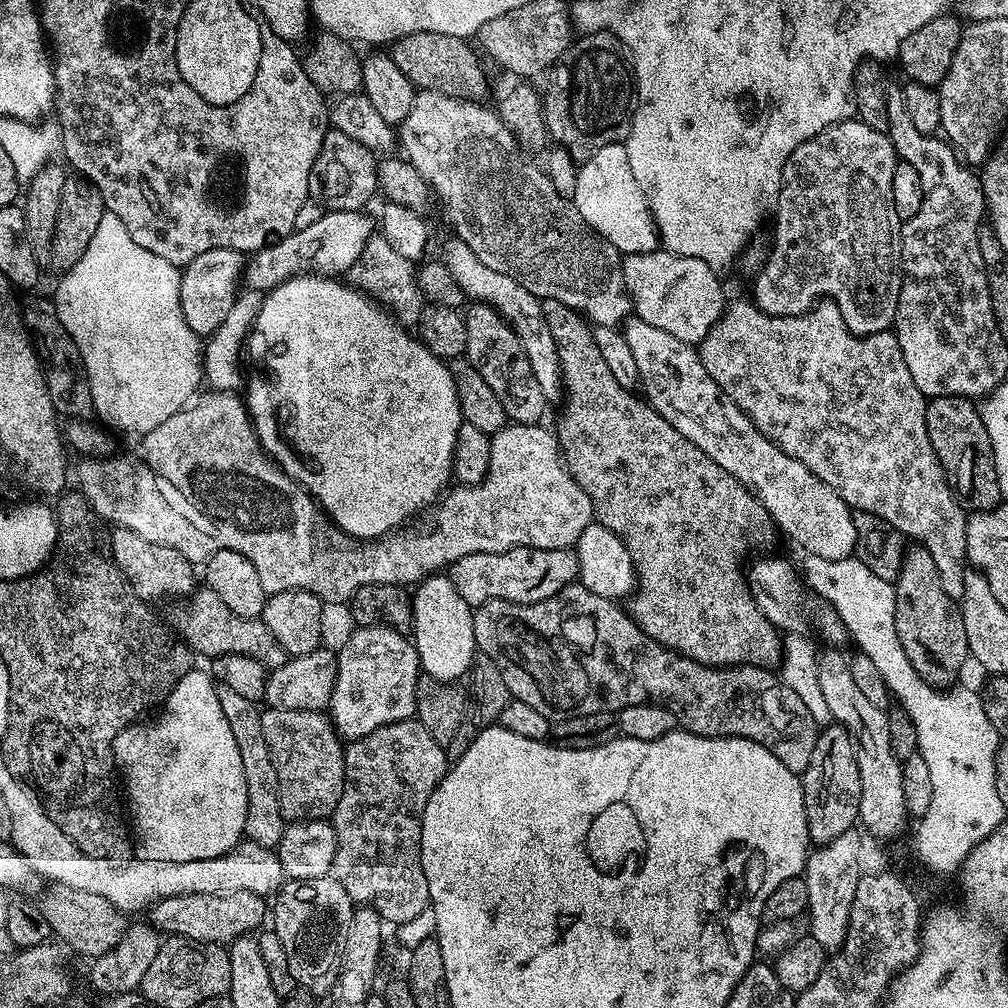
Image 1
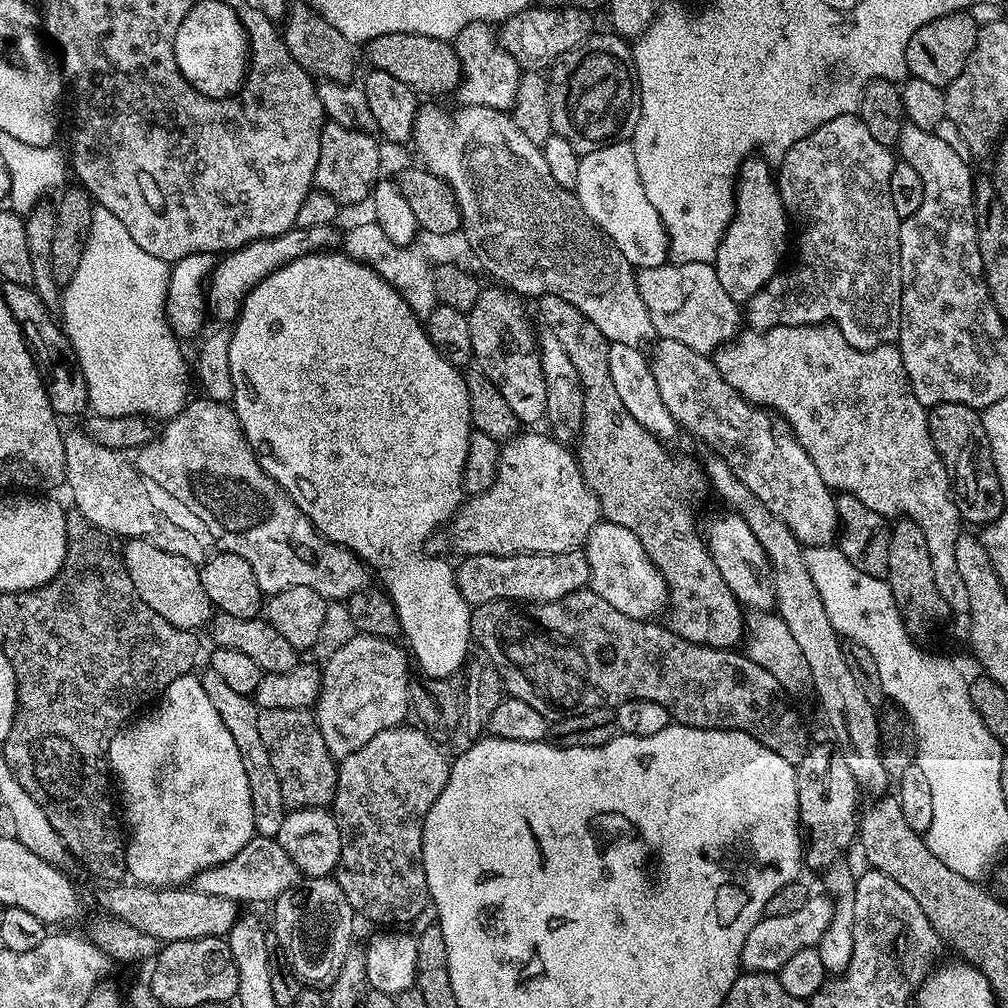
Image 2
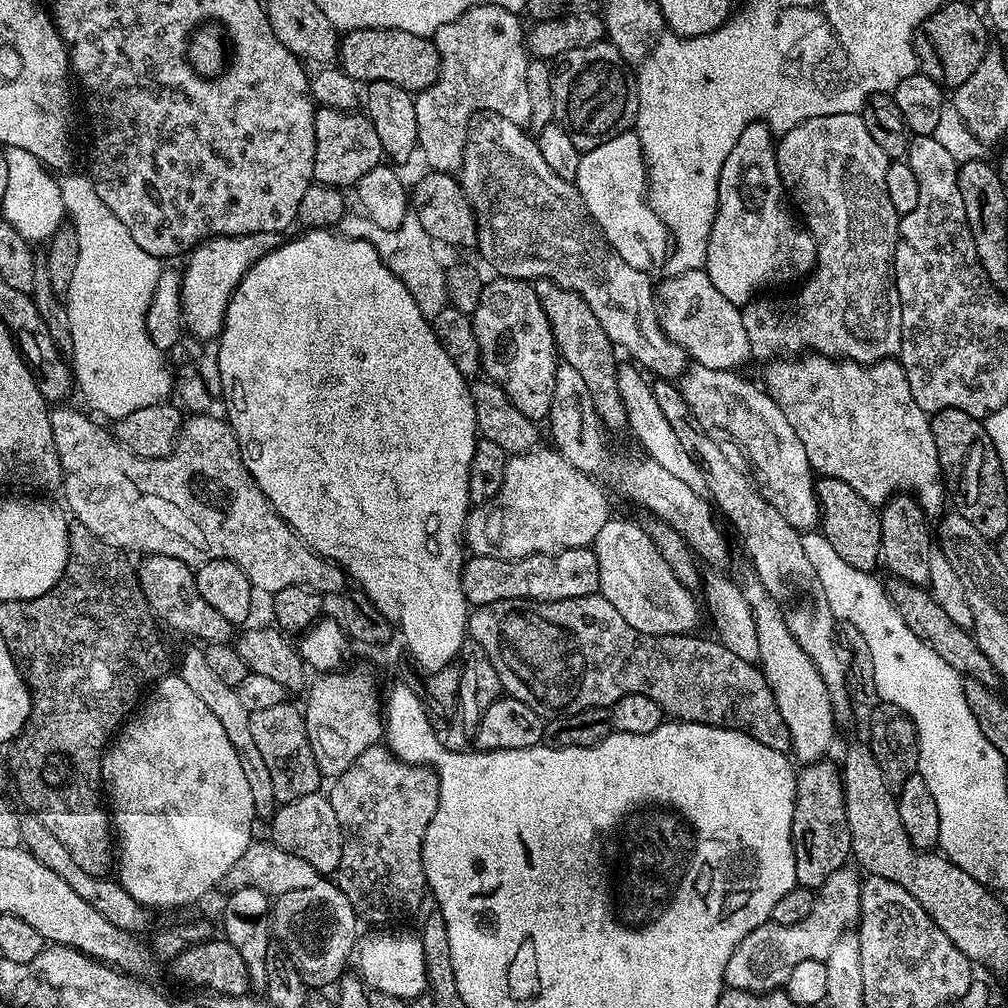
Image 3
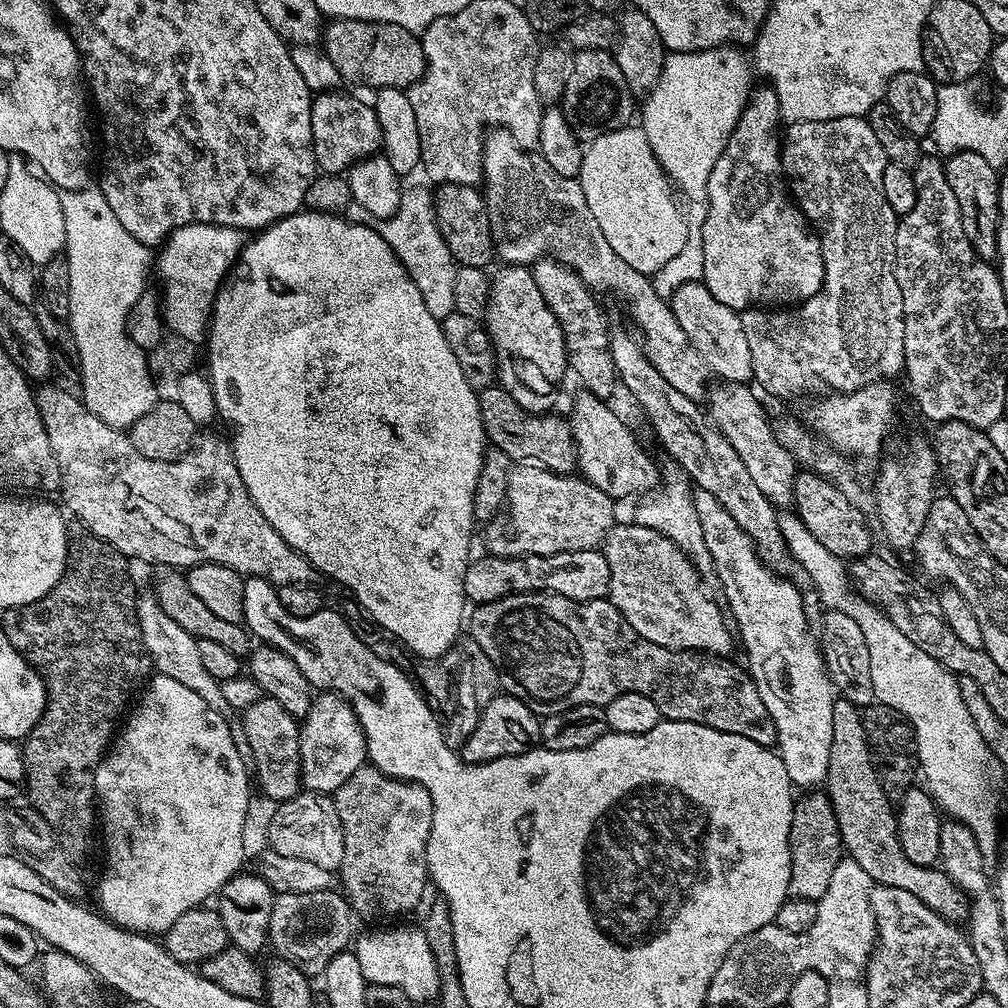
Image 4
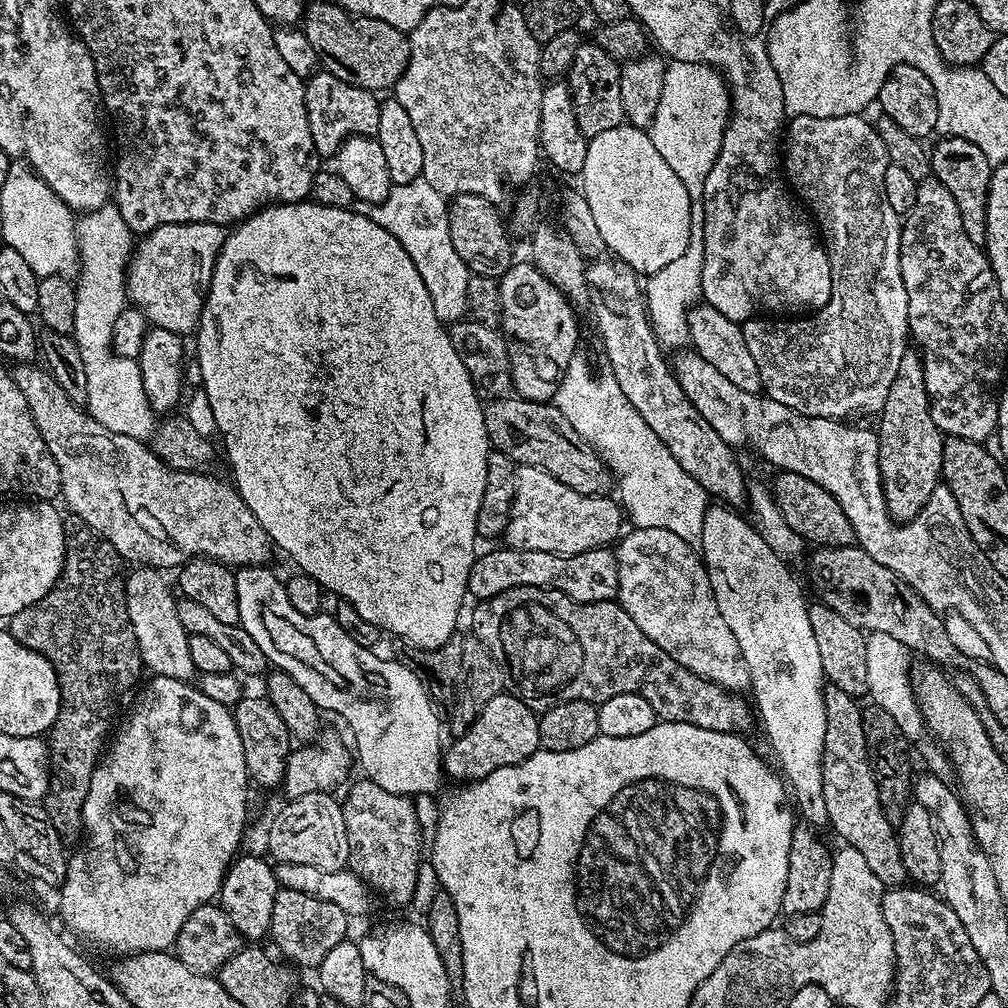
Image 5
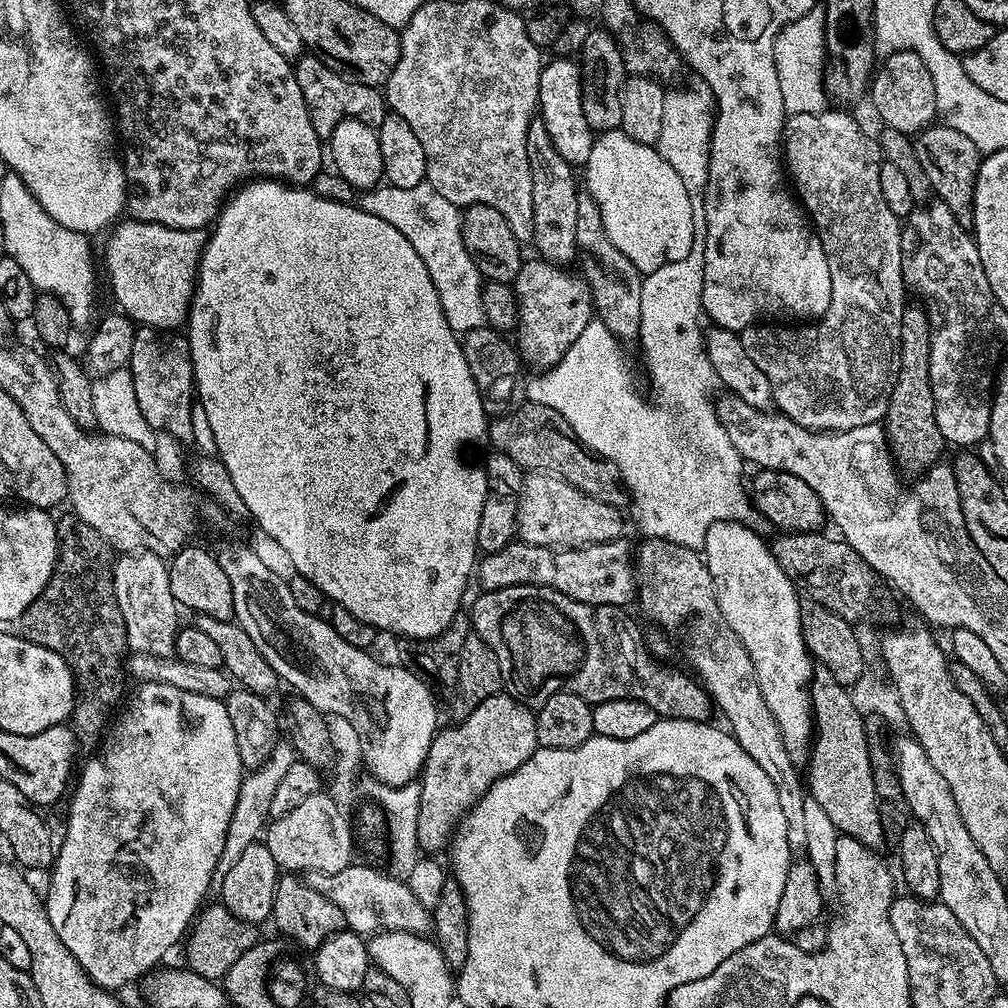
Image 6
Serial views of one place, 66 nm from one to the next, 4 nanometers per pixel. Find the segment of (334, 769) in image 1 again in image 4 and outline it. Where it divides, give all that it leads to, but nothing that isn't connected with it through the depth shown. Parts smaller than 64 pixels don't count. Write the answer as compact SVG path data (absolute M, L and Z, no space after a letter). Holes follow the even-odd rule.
M267 698L243 709L242 716L246 742L250 742L250 764L261 790L275 802L292 800L301 795L300 724L297 717L291 716L278 702Z

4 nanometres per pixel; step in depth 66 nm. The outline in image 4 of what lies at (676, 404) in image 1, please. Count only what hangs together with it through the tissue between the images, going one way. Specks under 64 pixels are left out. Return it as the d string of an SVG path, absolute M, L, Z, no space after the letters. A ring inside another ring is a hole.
M724 382L719 385L720 397L706 408L712 417L711 423L738 450L738 458L746 462L746 470L750 470L750 478L758 485L758 490L766 494L766 498L777 509L788 510L793 507L792 482L796 478L798 465L794 457L780 445L776 437L776 429L770 423L760 400L751 392L748 384Z

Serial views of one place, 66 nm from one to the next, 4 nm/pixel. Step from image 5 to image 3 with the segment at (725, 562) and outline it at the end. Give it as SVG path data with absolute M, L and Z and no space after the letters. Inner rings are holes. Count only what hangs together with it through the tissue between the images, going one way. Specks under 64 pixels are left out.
M752 582L748 588L745 587L744 595L748 605L752 607L757 625L758 662L761 672L775 696L778 714L782 722L786 722L786 730L790 730L792 735L791 755L797 761L800 759L801 765L813 764L816 760L825 759L829 755L828 747L832 744L832 735L838 727L836 715L832 712L829 691L826 690L817 667L798 646L798 642L794 642L793 635L785 624L780 602L773 599L756 582Z

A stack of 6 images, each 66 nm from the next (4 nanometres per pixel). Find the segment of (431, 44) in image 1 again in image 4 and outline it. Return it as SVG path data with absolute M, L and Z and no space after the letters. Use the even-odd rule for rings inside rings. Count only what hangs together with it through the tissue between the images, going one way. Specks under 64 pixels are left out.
M329 19L322 32L322 47L330 62L334 62L341 81L348 83L349 80L369 90L407 90L417 84L424 73L424 51L420 45L420 36L390 22Z

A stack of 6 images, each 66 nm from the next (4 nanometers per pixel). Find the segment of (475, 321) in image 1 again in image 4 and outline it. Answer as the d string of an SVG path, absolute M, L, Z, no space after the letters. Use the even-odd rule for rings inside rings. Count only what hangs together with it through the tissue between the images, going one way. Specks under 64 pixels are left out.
M522 264L500 266L488 285L488 305L482 317L496 355L496 378L522 406L522 410L551 413L556 404L556 391L569 371L566 342L562 326L542 298L531 267Z

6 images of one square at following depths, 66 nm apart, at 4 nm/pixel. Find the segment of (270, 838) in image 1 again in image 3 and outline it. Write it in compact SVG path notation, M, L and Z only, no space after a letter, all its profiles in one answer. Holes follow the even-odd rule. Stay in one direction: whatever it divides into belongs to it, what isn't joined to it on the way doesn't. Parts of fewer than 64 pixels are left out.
M199 647L196 648L190 649L181 658L178 675L182 678L182 682L186 682L186 686L190 686L190 690L194 690L194 694L198 694L198 698L202 698L202 702L206 702L206 707L214 714L214 718L218 718L222 730L226 730L226 738L230 738L230 742L238 754L238 762L242 762L246 783L250 785L250 794L254 797L254 810L257 817L271 817L278 807L278 801L274 794L274 782L270 782L270 770L267 769L266 761L262 759L262 753L258 750L258 746L250 734L250 712L246 710L246 706L242 706L236 689L226 686L226 682L222 682L222 678L218 678L218 674L213 674L210 671L210 666L206 666L204 661L203 651Z

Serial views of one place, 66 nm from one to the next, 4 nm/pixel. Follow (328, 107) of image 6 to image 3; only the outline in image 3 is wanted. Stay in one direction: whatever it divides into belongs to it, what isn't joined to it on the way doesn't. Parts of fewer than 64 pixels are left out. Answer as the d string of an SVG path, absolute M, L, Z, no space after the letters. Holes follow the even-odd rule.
M317 107L316 117L314 118L314 174L313 181L326 186L334 186L341 190L355 189L356 183L362 178L362 174L367 174L374 170L385 159L382 150L382 142L378 139L378 134L374 131L374 126L368 121L367 115L359 111L343 112L337 108Z

